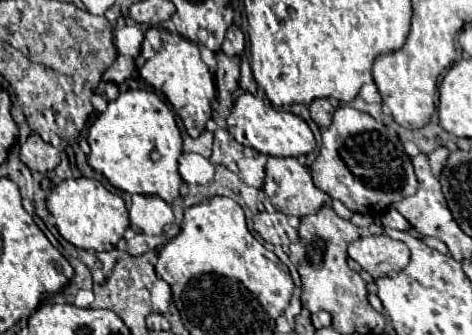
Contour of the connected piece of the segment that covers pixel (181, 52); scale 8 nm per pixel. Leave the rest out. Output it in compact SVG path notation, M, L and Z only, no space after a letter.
M154 26L148 28L148 32L144 34L142 52L136 58L136 64L142 80L146 80L154 90L166 96L166 100L174 106L176 114L182 118L186 132L192 138L198 138L206 122L212 118L210 104L216 98L214 76L210 74L208 66L202 62L198 44L186 40L180 34L172 34L162 26Z

